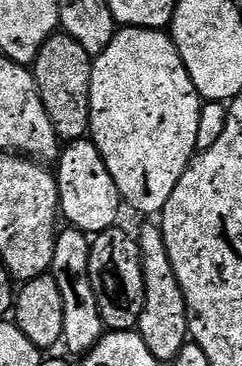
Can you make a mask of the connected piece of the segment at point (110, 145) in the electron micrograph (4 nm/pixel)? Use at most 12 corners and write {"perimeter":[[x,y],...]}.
{"perimeter":[[164,30],[95,55],[90,140],[156,216],[197,153],[202,99]]}

